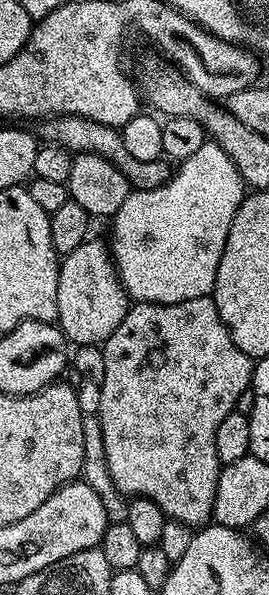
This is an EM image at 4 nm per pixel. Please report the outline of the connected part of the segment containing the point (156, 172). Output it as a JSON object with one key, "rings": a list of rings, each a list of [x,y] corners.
{"rings":[[[53,115],[43,120],[39,127],[38,135],[44,143],[57,143],[59,147],[65,147],[67,151],[73,153],[85,151],[106,157],[106,161],[110,161],[115,167],[122,169],[129,184],[137,191],[158,189],[158,185],[162,185],[172,176],[173,168],[163,158],[154,161],[138,161],[134,157],[130,157],[130,153],[126,153],[123,134],[110,125],[102,125],[98,121],[90,121],[86,117],[77,115]]]}

